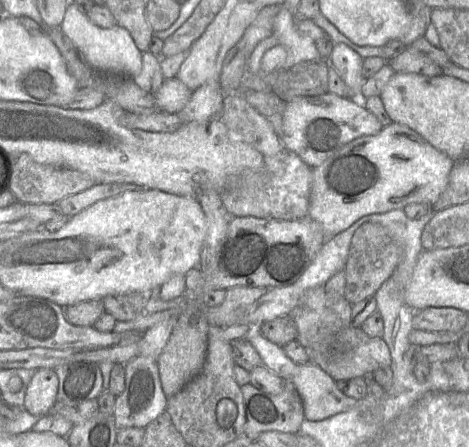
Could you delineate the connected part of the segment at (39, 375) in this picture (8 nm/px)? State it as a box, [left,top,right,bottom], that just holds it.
[23,369,58,418]

